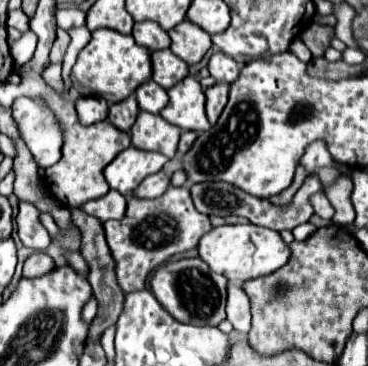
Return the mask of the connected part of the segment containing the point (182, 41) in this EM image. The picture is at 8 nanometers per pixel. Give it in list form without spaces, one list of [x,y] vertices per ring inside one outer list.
[[[183,21],[167,31],[171,37],[171,51],[187,65],[195,65],[211,49],[211,37],[191,21]]]

